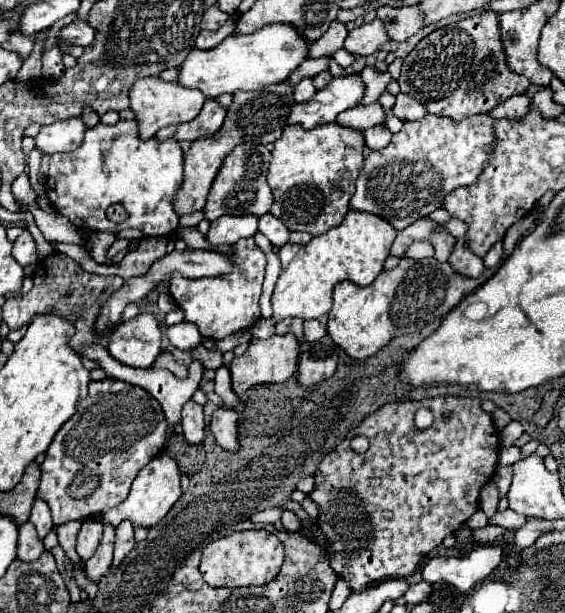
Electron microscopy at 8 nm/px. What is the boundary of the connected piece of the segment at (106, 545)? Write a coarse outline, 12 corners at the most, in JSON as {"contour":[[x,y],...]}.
{"contour":[[104,525],[96,553],[84,573],[98,583],[108,571],[114,551],[114,527]]}

